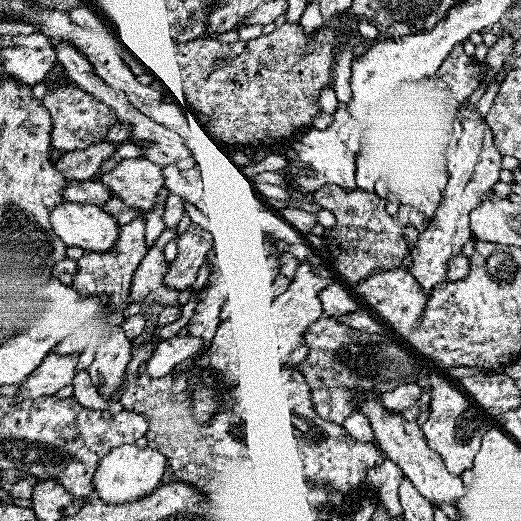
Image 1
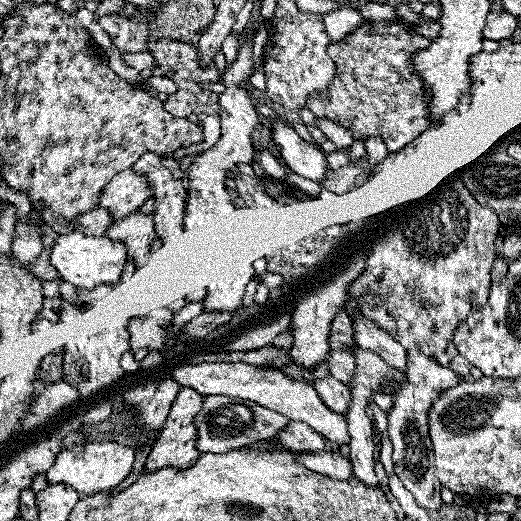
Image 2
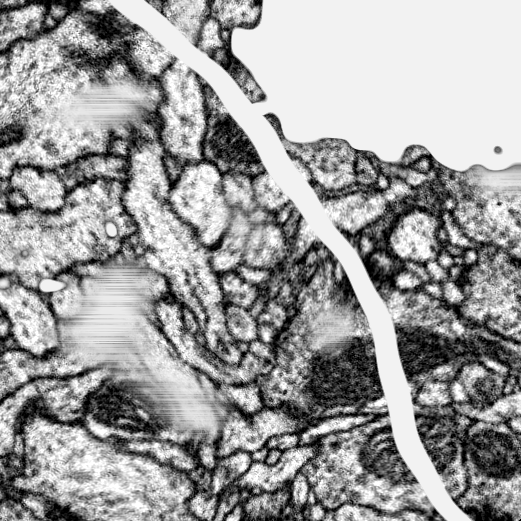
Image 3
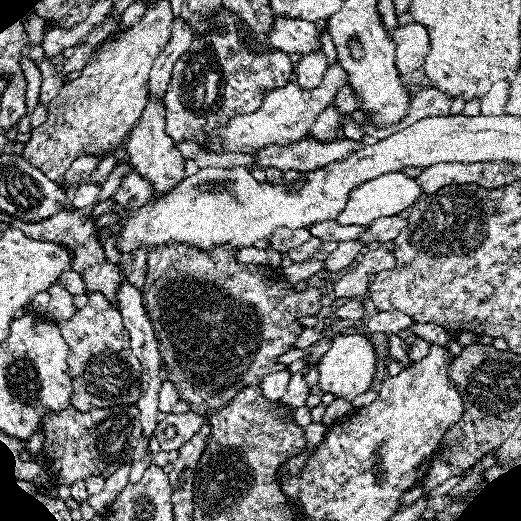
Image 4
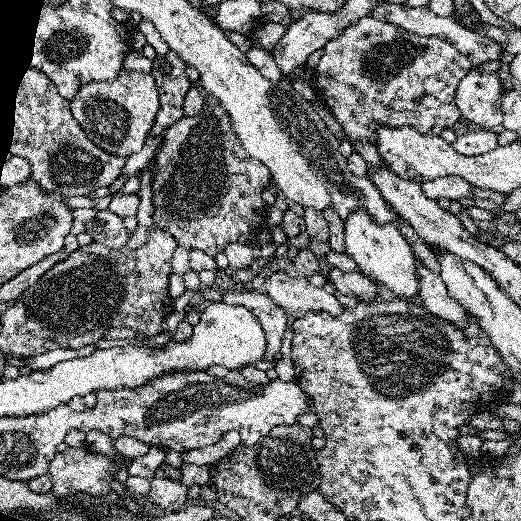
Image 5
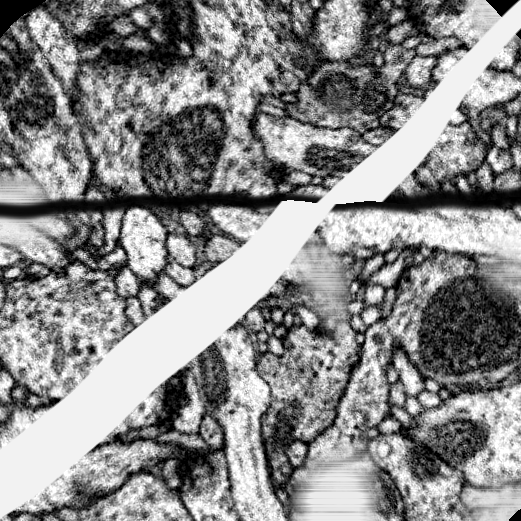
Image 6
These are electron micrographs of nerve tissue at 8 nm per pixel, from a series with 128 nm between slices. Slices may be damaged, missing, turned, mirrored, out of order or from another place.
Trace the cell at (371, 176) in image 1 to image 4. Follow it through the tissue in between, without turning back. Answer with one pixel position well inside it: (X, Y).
(347, 366)

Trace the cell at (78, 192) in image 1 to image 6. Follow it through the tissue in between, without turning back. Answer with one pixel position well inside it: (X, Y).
(192, 222)

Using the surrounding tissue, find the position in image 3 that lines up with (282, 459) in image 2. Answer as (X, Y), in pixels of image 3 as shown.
(154, 463)

